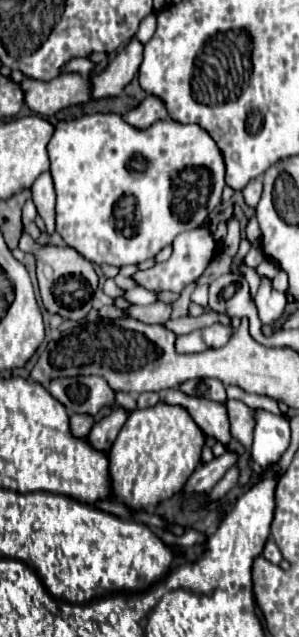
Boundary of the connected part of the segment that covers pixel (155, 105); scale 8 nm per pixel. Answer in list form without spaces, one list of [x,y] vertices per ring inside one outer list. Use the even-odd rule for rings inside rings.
[[[149,95],[145,101],[141,101],[141,105],[137,109],[129,111],[125,117],[125,121],[135,129],[147,129],[153,123],[163,121],[163,119],[169,119],[165,105],[161,103],[161,99],[157,99],[153,95]]]

